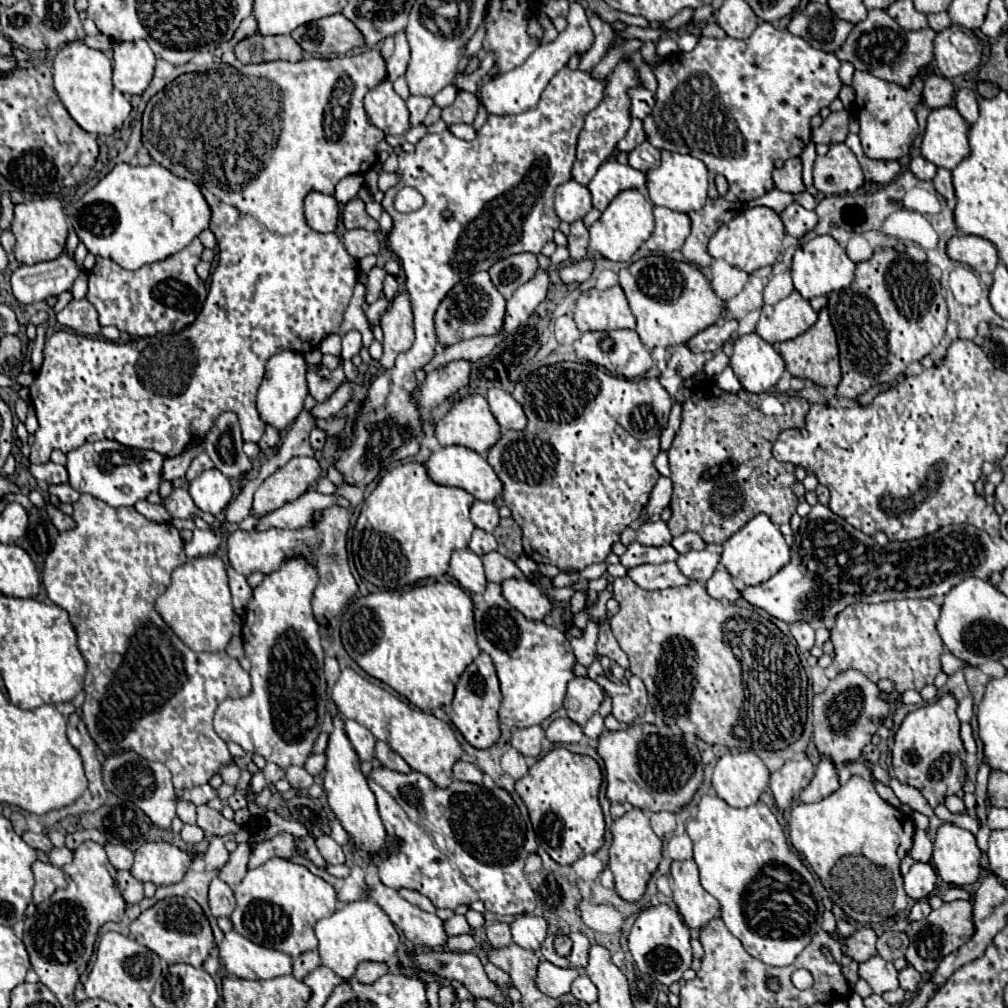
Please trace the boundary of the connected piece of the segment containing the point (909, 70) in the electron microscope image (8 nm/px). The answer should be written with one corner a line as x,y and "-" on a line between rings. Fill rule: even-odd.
872,9
868,11
866,21
860,21
854,25
852,33
848,35
848,41
836,53
836,57
842,61
850,61
858,71
868,71
870,75
882,81
890,81
908,89
918,69
934,61
934,55
930,51
930,45
934,49
934,37
936,37
936,31
930,27
918,29
918,31
906,31
898,27
898,23
886,11

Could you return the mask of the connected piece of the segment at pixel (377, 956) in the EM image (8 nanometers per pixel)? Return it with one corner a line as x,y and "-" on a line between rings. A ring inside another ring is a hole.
372,899
346,903
334,915
320,919
314,925
314,931
318,937
318,951
322,963
344,979
350,979
354,975
354,969
362,961
378,961
378,963
392,961
400,945
398,931
392,925
390,917

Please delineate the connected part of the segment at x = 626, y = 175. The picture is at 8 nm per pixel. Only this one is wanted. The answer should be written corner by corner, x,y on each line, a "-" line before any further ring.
606,161
600,165
592,181
588,183
588,189
592,193
594,207
598,211
604,211
608,203
626,189
644,189
646,187
646,175
642,171
632,169
630,165
622,165
618,161

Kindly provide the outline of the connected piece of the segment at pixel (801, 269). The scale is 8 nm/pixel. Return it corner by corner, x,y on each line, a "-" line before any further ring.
820,235
796,249
792,261
792,279
794,287
802,293
802,297
814,299
848,287
854,279
854,269
856,265
850,261
846,251
836,243
836,239
832,239
830,235

